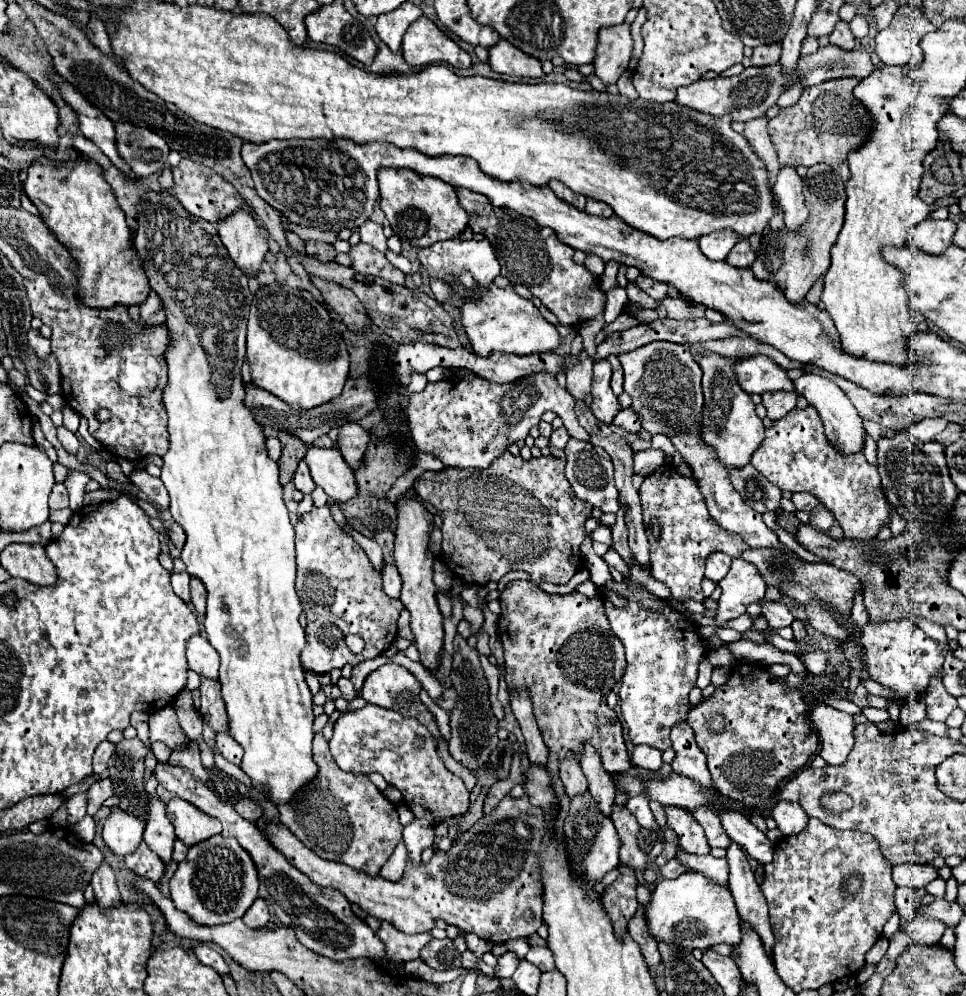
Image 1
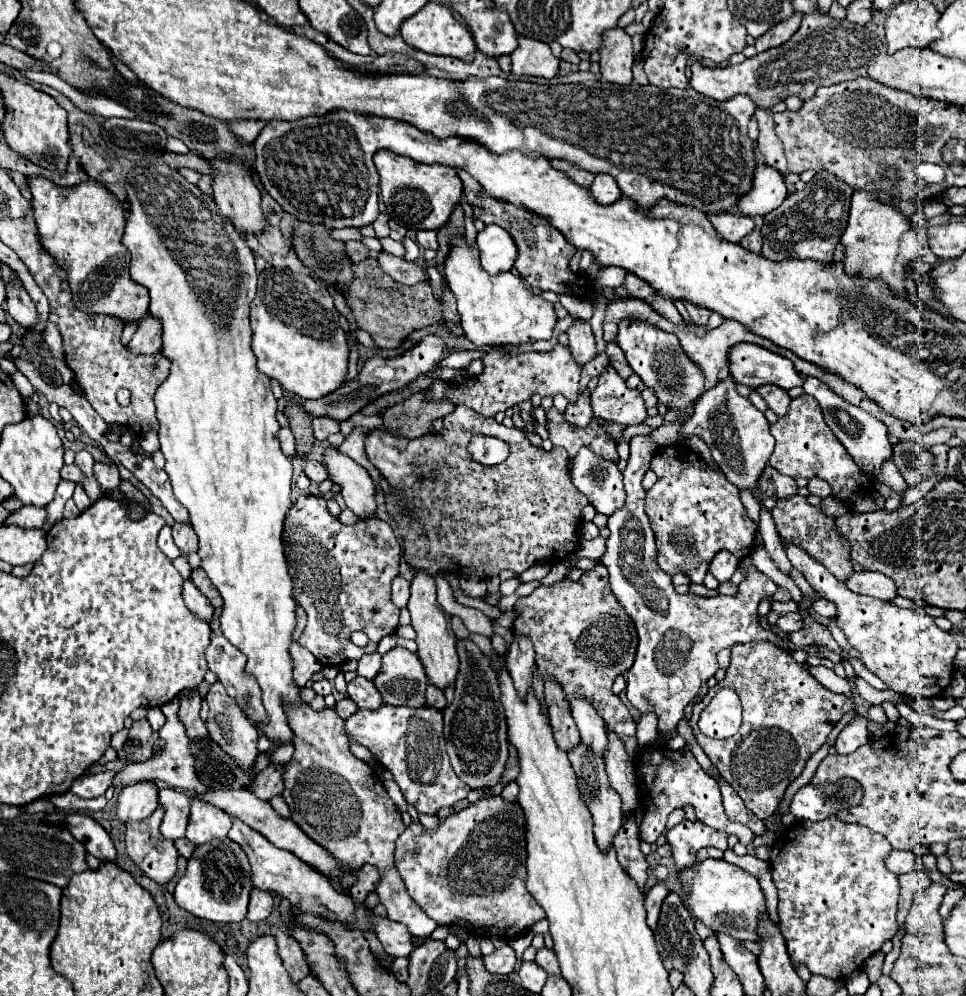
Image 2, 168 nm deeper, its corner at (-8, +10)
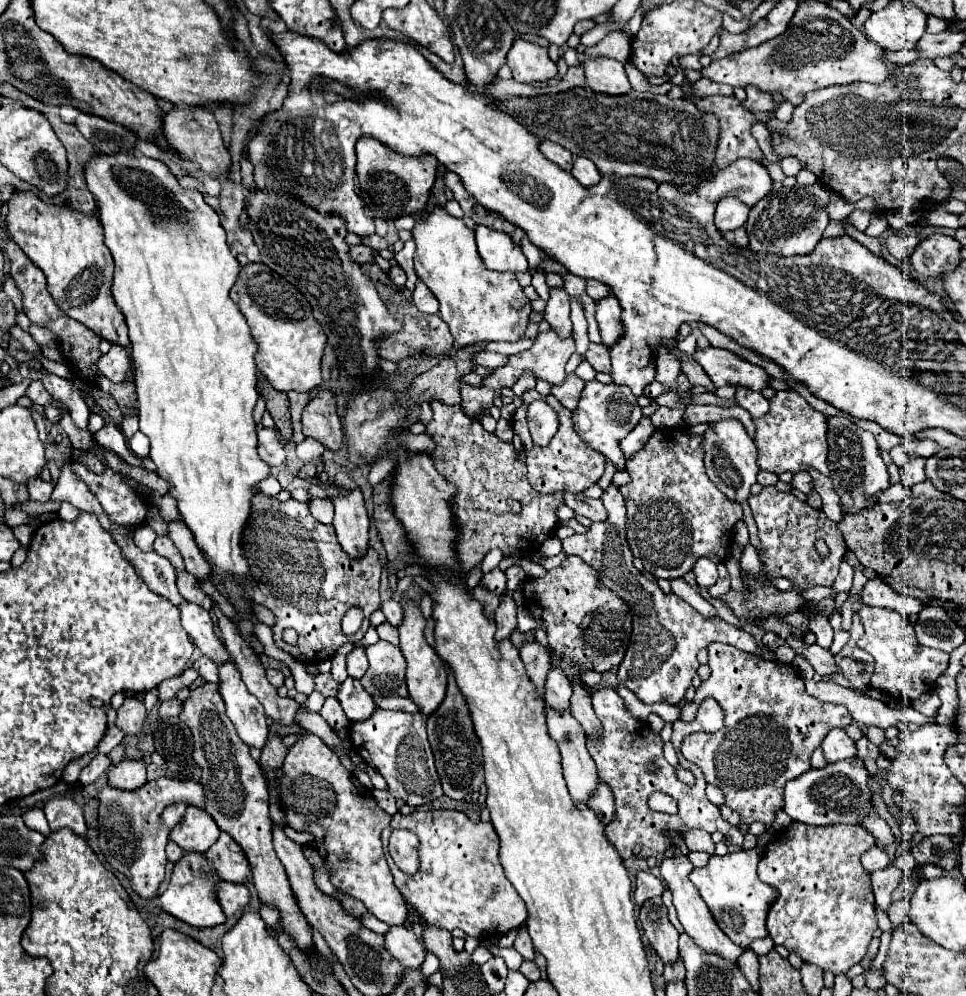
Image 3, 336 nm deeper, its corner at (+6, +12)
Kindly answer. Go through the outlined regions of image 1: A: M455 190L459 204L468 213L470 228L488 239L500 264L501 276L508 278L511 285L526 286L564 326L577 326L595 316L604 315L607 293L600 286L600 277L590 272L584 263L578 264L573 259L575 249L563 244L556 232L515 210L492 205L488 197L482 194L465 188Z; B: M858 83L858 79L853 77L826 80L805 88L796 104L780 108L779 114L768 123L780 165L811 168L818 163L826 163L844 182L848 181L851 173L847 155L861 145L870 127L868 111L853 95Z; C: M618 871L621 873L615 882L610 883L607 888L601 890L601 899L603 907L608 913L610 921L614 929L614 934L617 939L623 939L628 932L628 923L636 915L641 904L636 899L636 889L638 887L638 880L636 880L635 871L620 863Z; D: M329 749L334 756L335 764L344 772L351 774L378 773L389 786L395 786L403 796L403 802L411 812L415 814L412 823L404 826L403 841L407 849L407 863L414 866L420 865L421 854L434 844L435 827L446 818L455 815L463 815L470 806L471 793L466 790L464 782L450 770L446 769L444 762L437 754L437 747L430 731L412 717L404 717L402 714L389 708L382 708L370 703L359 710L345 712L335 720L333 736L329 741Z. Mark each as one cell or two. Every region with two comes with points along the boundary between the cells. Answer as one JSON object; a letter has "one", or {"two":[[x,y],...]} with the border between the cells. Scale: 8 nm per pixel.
{"A":"one","B":"one","C":"one","D":"one"}

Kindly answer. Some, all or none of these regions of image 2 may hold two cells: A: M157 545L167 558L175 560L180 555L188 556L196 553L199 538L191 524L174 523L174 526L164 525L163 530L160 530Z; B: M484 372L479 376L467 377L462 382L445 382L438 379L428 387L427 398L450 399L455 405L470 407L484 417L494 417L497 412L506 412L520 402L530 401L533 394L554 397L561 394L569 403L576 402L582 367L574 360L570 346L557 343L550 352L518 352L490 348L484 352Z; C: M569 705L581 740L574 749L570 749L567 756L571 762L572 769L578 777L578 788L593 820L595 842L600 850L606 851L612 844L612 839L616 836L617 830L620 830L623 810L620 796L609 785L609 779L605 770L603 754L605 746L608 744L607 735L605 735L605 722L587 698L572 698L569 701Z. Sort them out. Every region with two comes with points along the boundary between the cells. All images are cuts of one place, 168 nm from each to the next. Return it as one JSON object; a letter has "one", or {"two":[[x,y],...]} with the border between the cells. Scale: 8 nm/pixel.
{"A":{"two":[[171,527],[172,541],[181,554]]},"B":"one","C":{"two":[[581,740],[592,750],[602,757]]}}

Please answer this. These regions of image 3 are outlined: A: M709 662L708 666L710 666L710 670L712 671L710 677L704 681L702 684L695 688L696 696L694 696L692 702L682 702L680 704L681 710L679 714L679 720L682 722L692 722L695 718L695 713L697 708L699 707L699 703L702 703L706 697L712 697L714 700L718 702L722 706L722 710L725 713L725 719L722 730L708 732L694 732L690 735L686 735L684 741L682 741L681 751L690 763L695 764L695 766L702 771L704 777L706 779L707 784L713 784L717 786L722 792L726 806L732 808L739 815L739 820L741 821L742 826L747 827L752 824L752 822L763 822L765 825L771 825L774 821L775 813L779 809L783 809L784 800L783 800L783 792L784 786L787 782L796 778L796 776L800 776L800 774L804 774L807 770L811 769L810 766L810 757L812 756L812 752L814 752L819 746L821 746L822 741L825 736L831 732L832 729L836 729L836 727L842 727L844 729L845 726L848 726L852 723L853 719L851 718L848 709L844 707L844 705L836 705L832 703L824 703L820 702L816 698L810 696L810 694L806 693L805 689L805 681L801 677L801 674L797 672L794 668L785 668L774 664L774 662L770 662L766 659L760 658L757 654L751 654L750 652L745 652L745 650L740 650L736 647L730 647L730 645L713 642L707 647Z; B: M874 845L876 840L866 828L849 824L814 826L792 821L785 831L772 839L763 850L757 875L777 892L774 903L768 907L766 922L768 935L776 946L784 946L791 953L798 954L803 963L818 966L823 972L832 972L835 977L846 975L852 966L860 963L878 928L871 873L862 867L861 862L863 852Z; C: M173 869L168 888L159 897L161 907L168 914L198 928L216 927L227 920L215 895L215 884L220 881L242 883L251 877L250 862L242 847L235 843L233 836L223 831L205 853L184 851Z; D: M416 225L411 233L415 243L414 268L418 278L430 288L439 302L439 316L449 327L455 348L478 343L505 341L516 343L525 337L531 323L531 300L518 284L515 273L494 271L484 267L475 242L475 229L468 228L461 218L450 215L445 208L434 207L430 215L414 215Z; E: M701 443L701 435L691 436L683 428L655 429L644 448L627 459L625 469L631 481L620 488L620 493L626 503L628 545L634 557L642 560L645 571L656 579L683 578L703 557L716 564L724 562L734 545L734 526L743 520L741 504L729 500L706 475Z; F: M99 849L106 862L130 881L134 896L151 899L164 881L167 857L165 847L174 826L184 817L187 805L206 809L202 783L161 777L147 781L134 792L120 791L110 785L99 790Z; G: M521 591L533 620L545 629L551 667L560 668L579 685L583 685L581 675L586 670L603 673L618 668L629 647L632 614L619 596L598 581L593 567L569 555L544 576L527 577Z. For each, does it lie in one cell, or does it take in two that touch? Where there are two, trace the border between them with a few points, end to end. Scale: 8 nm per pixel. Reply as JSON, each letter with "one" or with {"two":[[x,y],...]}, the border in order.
{"A":"one","B":"one","C":{"two":[[205,852],[205,855],[210,860],[210,866],[221,880]]},"D":"one","E":"one","F":{"two":[[186,805],[182,801],[170,803],[159,815],[160,820],[170,831]]},"G":"one"}

